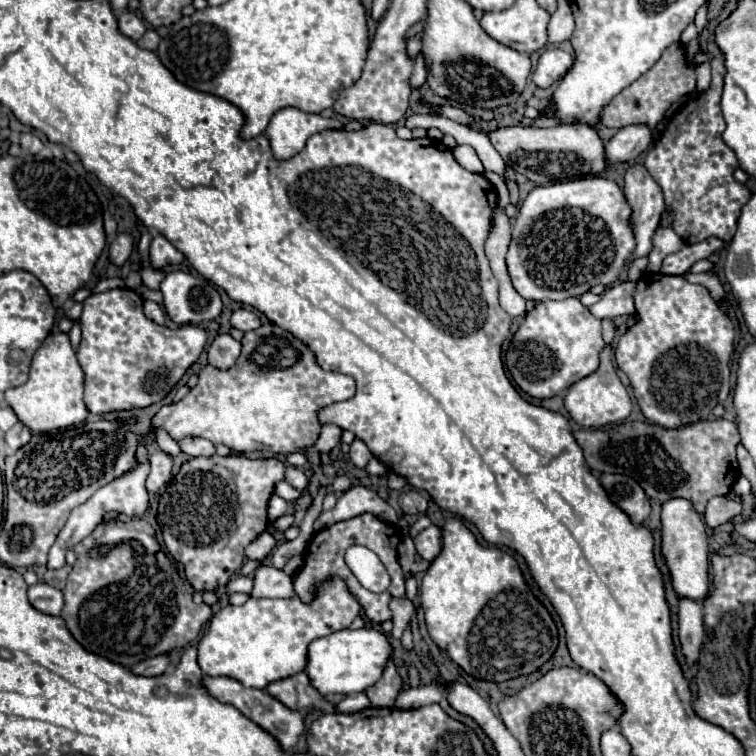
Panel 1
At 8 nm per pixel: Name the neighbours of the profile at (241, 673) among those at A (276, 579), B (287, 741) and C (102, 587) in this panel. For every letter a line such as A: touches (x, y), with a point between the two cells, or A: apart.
A: touches (273, 597)
B: touches (235, 679)
C: touches (204, 627)

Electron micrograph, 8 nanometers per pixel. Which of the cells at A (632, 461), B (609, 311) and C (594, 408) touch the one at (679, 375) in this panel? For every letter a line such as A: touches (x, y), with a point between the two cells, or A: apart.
A: touches (677, 427)
B: touches (633, 298)
C: touches (613, 356)

